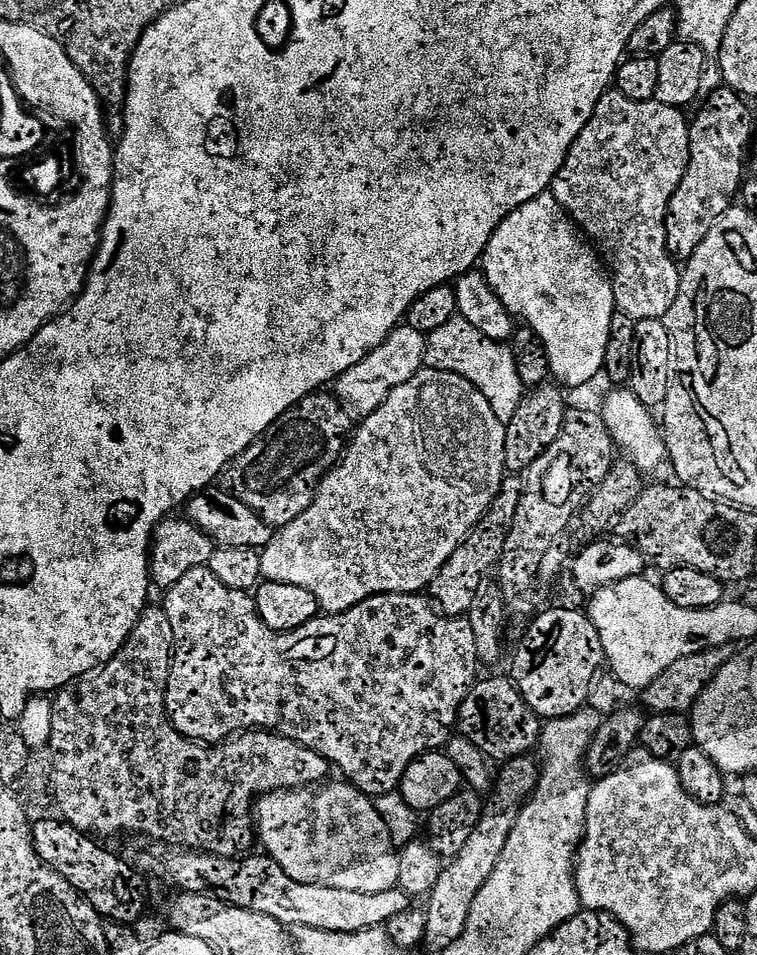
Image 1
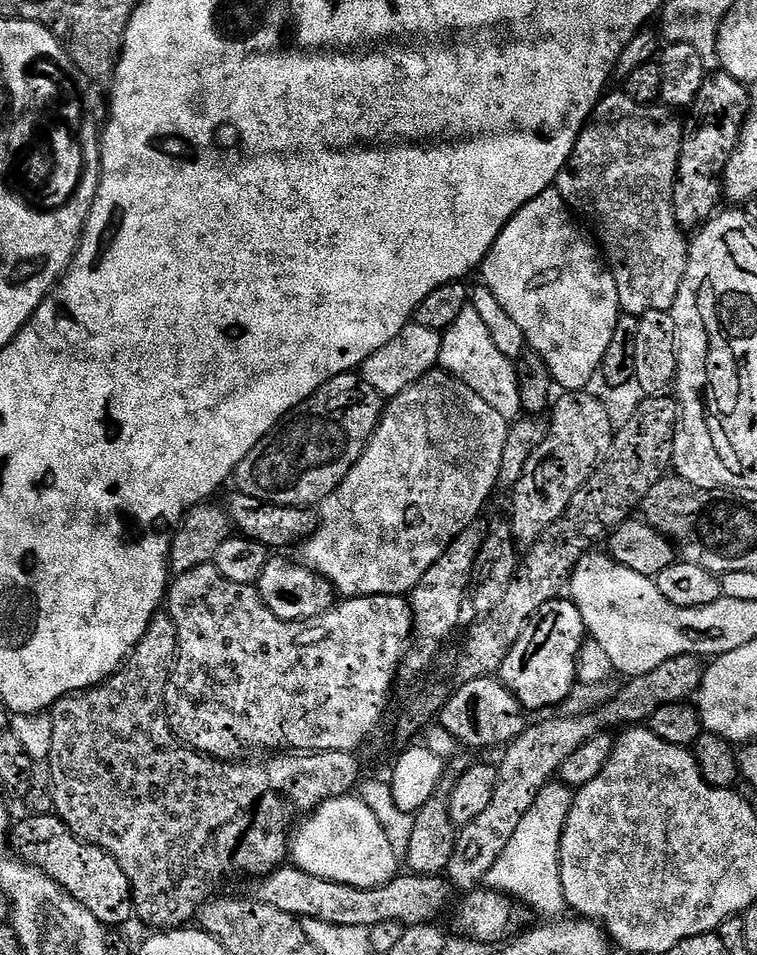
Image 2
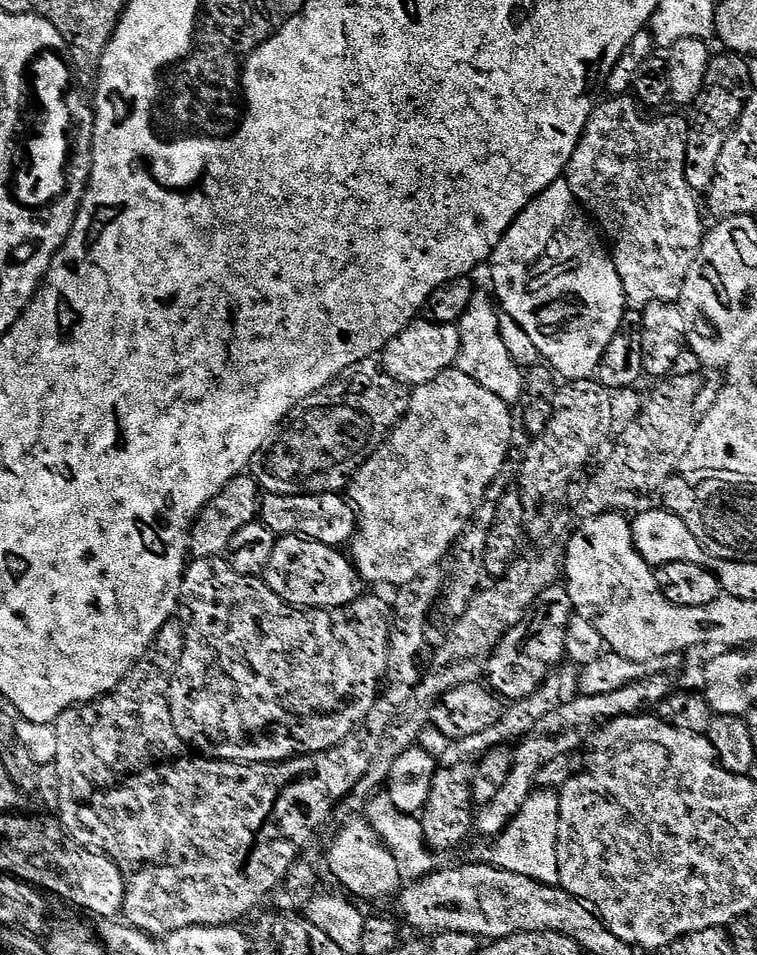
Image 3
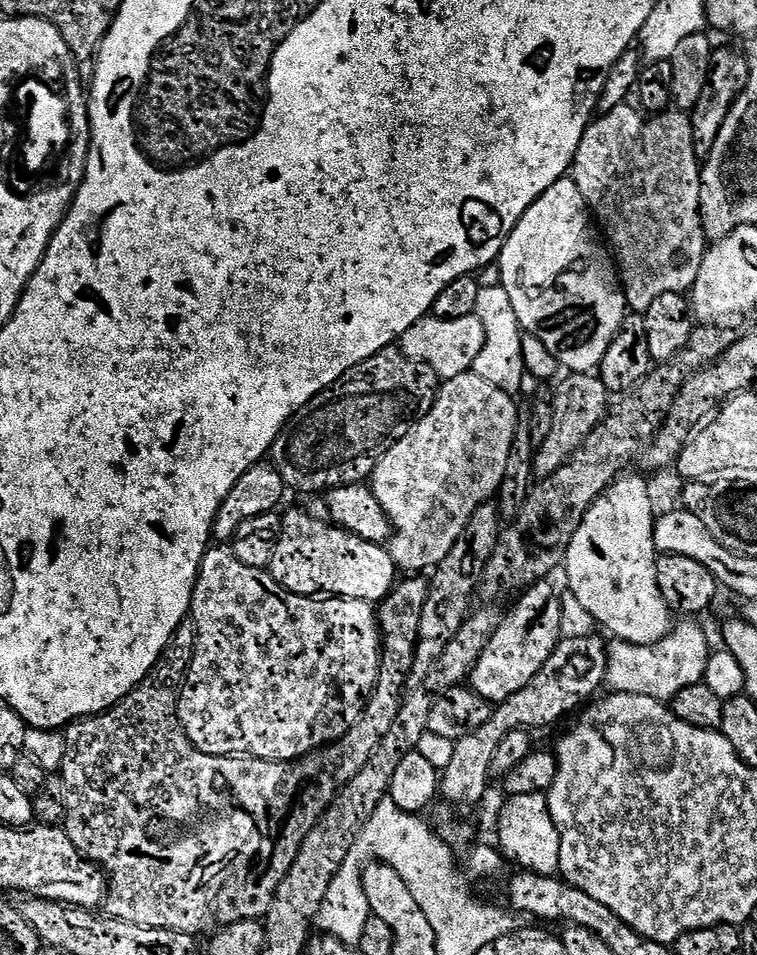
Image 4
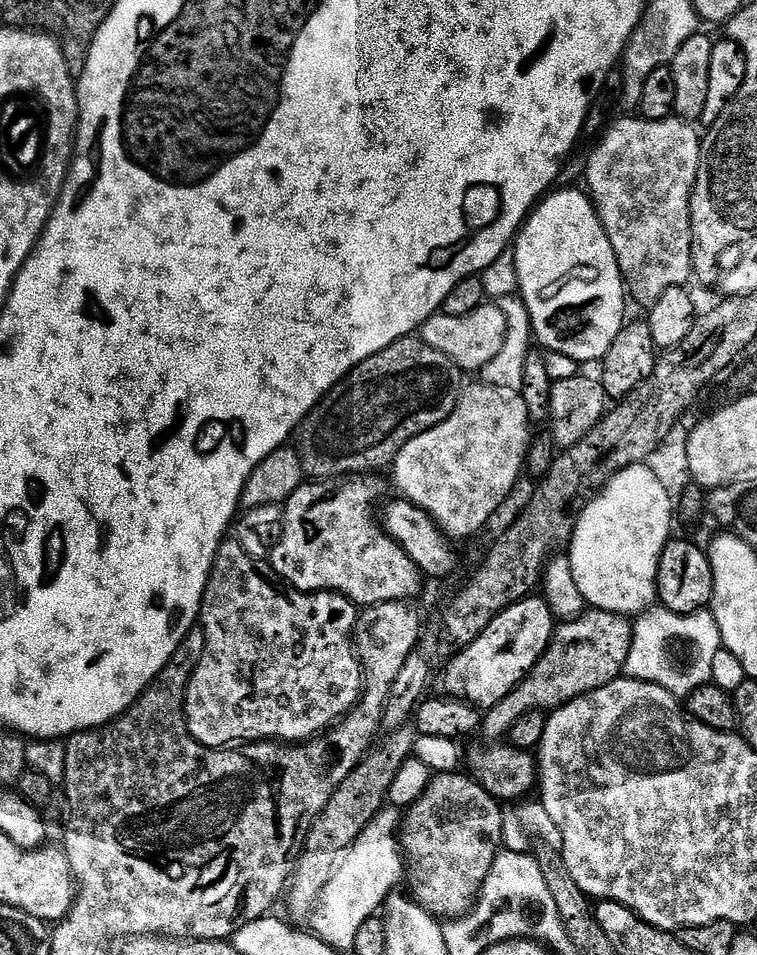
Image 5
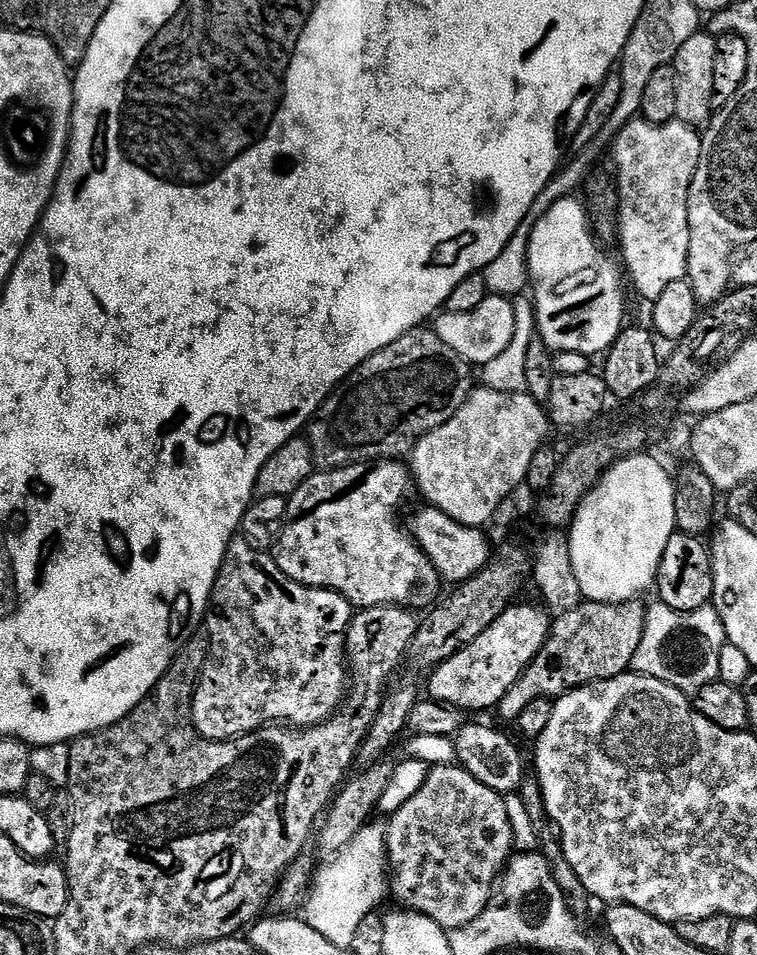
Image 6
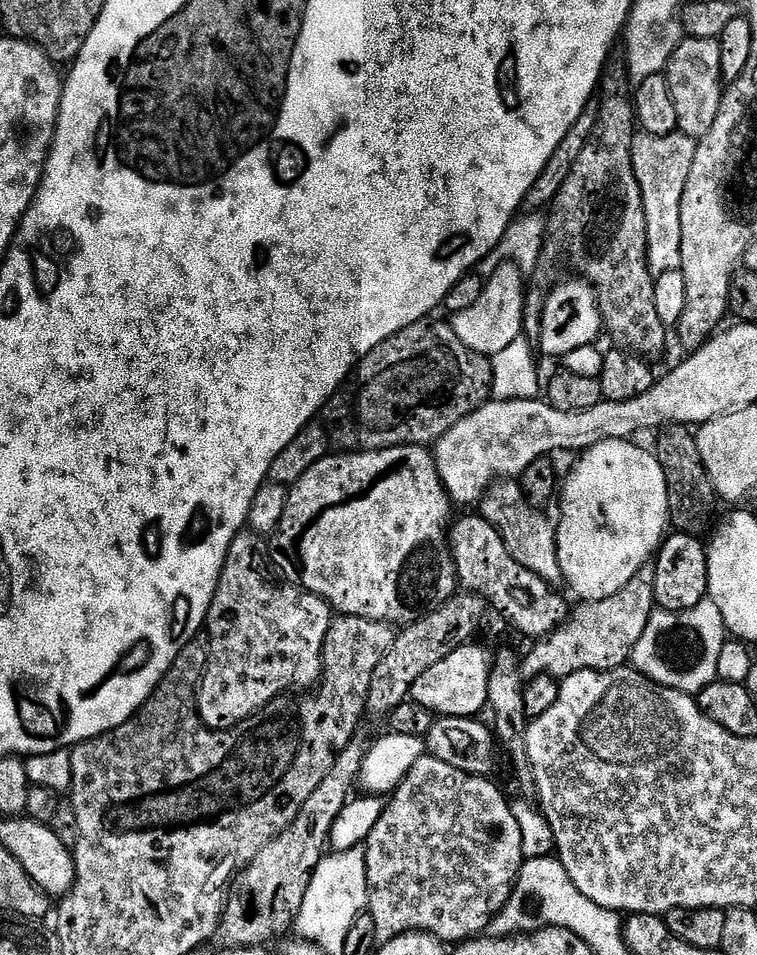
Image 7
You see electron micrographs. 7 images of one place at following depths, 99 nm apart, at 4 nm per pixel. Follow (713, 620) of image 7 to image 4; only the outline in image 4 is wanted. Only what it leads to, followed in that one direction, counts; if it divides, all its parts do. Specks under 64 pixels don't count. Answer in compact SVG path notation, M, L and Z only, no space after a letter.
M677 623L666 638L653 644L628 644L624 640L616 640L608 650L604 684L609 693L646 694L646 698L671 702L678 694L678 690L686 690L686 686L694 686L703 681L709 655L707 634L696 624Z

